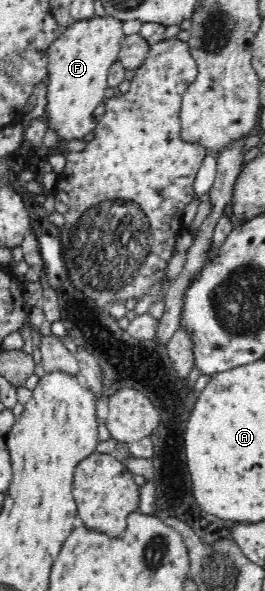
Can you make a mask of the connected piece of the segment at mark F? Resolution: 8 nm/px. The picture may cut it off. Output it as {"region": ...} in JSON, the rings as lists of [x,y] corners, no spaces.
{"region":[[[94,16],[92,20],[73,20],[70,27],[67,27],[54,42],[48,47],[48,74],[47,74],[47,103],[45,106],[45,118],[50,130],[56,132],[62,140],[81,140],[95,129],[98,116],[95,108],[98,108],[106,98],[106,88],[108,88],[108,74],[110,68],[119,61],[119,52],[124,40],[123,23],[111,16],[102,18]]]}

